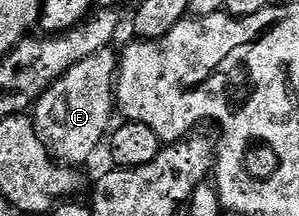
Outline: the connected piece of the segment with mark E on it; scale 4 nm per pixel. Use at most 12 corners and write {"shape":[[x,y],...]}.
{"shape":[[105,47],[34,104],[58,162],[83,165],[116,115],[119,56]]}

